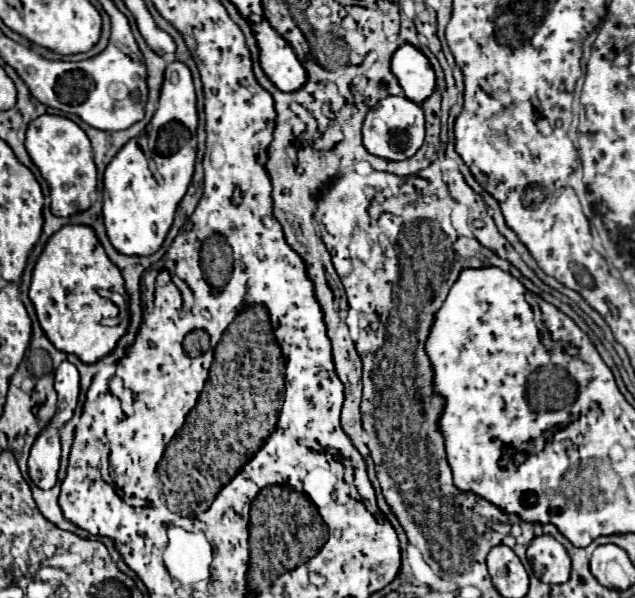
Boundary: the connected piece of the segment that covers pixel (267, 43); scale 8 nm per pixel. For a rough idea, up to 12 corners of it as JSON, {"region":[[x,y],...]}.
{"region":[[266,19],[252,25],[260,65],[280,91],[308,75]]}

